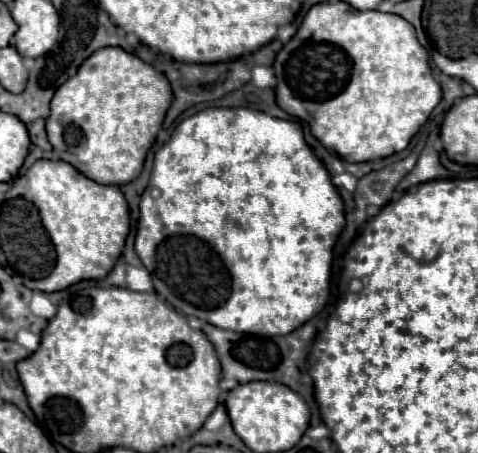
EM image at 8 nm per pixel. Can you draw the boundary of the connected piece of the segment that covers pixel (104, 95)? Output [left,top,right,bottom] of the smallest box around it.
[47,48,173,184]

